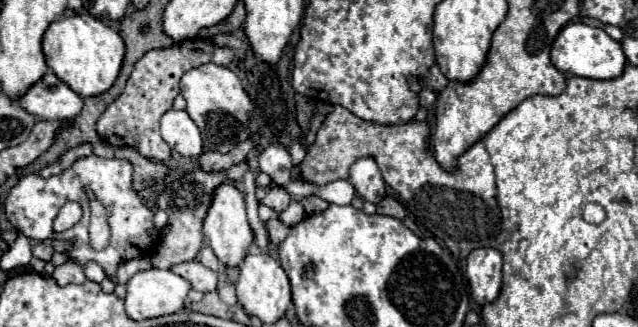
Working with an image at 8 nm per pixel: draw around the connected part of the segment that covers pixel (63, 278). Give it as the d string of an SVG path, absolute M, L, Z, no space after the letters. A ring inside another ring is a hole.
M62 264L62 266L56 266L52 278L56 280L58 286L66 286L66 284L84 284L86 282L86 276L84 276L84 270L76 264Z

